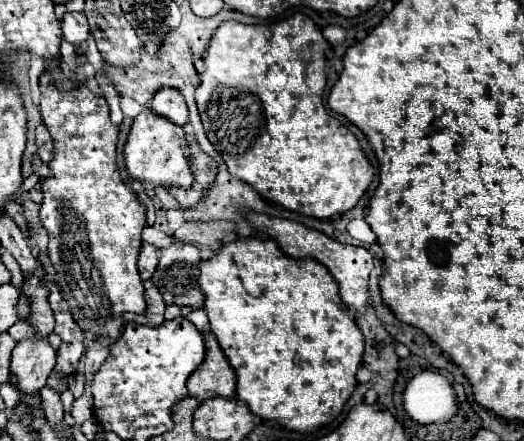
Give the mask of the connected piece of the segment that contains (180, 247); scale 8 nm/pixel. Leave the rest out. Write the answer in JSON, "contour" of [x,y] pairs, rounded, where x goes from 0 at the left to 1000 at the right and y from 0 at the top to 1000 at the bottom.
{"contour":[[[338,546],[326,560],[307,565],[303,605],[288,637],[307,664],[315,692],[334,687],[365,701],[387,696],[391,669],[376,637],[384,592],[380,565],[361,551]]]}

